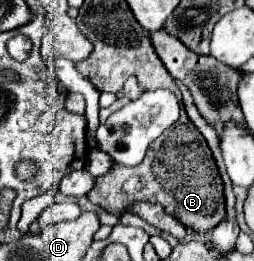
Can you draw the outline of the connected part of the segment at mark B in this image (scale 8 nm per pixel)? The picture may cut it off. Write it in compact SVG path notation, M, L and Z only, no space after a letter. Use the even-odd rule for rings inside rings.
M184 108L180 114L180 120L174 124L172 130L182 130L182 152L160 152L166 136L156 138L150 144L150 148L156 154L146 154L146 158L134 168L114 164L114 170L110 174L96 178L96 186L88 194L88 200L96 206L102 206L110 214L126 212L128 206L136 200L158 202L166 208L168 214L172 214L184 226L190 226L200 234L212 230L218 222L222 222L222 218L226 216L222 178L220 178L214 158L206 146L206 140L202 138L202 134L198 134L194 124L186 116ZM178 156L180 156L180 164L178 164Z

